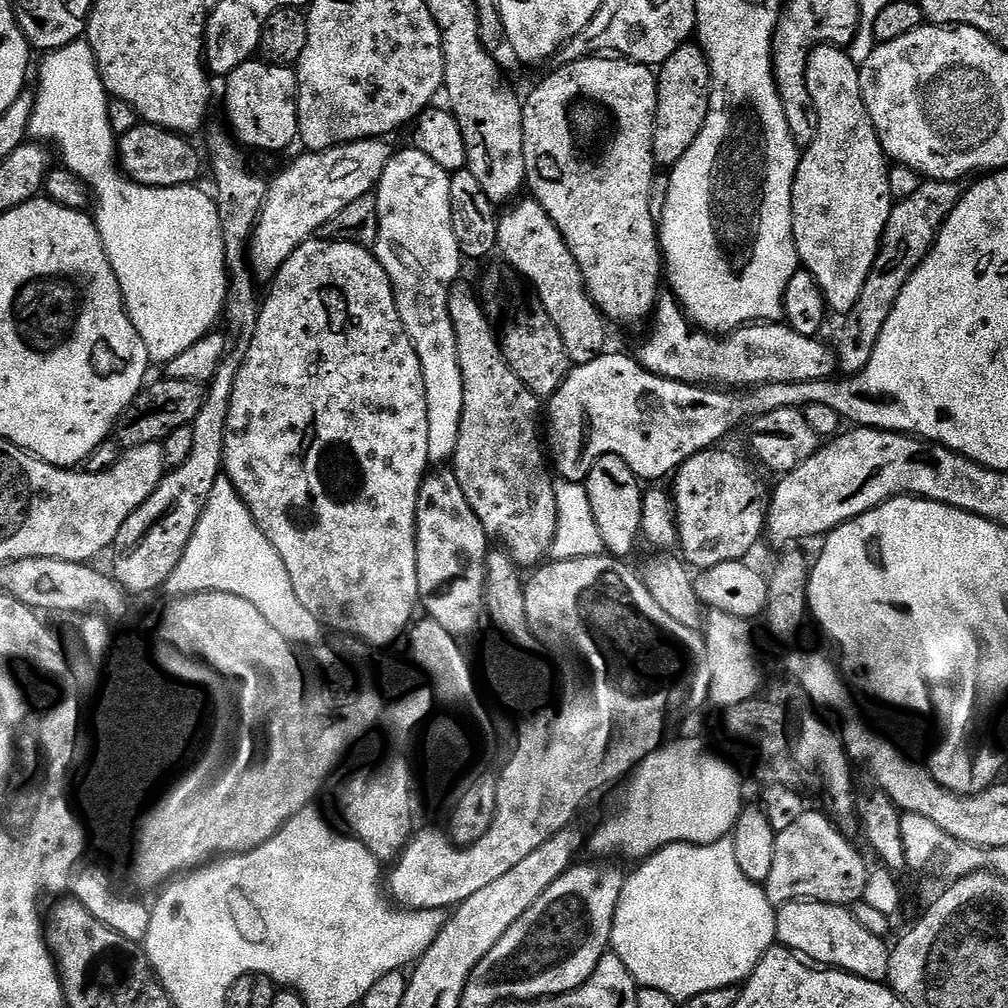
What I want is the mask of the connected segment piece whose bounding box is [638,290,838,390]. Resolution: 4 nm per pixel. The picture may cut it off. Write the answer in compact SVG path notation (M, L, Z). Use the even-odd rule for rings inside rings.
M661 291L656 299L656 310L650 317L652 329L638 351L640 365L647 372L667 380L677 380L683 384L697 386L715 386L720 390L751 390L762 384L809 384L819 380L832 380L838 372L837 353L827 348L814 336L803 336L789 328L784 322L761 322L737 328L727 337L725 344L719 344L716 338L703 330L694 330L694 325L680 306L680 301L671 291Z

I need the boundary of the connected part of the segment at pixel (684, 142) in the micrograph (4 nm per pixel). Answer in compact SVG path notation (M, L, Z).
M689 42L682 45L674 50L674 54L670 54L665 64L659 65L656 89L656 137L652 153L661 169L670 170L684 157L686 150L694 146L694 138L702 134L702 126L706 126L710 110L712 71L708 68L708 60L699 43Z

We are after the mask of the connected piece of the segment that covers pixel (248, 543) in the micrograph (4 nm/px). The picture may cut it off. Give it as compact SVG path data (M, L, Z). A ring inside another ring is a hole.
M221 474L210 490L206 506L200 511L196 533L174 566L166 588L172 591L173 597L189 596L195 592L217 592L246 598L256 592L261 565L270 562L272 552L272 547L265 541L262 530L245 506L244 499L227 476Z

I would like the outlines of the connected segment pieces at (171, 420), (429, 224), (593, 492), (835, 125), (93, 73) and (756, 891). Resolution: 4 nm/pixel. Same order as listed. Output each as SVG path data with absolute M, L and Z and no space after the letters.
M160 378L157 384L149 383L146 390L134 398L130 405L119 418L116 419L114 439L121 449L137 448L147 444L159 444L174 430L189 427L198 418L198 410L202 410L204 384L194 382L178 382L167 378Z
M405 146L388 160L379 184L374 189L380 225L374 245L376 261L386 270L392 283L398 314L422 366L422 382L426 382L426 418L430 422L430 450L428 459L433 465L449 463L458 446L458 430L464 409L464 383L458 366L458 344L454 338L454 324L450 322L450 290L461 279L460 247L454 238L454 222L450 218L450 182L452 177L442 166L426 158L422 150Z
M599 456L583 486L588 492L590 506L594 510L594 526L598 526L598 534L604 543L603 551L612 558L630 555L636 548L636 540L638 544L642 524L642 502L644 501L642 481L634 474L634 470L630 470L630 466L626 466L626 462L622 462L622 458Z
M824 44L820 48L815 48L809 54L808 65L806 66L806 90L810 90L810 102L814 102L814 110L818 110L818 138L814 138L814 142L810 142L810 146L803 149L800 165L794 178L794 186L792 187L794 240L796 242L796 249L800 255L803 271L808 272L814 278L814 282L818 282L818 286L824 295L824 301L827 302L829 309L833 313L840 312L840 314L847 314L855 306L855 303L858 302L858 294L862 294L862 286L866 286L866 278L870 278L870 270L878 258L880 244L884 240L884 231L890 222L890 214L892 213L894 203L894 197L890 190L890 178L888 177L890 161L884 155L882 142L874 130L874 122L864 105L862 82L860 81L860 65L854 63L849 58L847 51L843 47Z
M81 38L75 40L70 46L59 48L56 52L47 53L43 57L44 61L40 64L40 81L34 85L36 101L34 102L34 114L30 114L30 126L28 127L28 135L33 141L47 142L62 159L63 167L69 170L78 178L82 178L82 182L88 184L88 188L92 191L94 197L94 219L96 229L102 238L102 246L106 250L106 254L110 258L110 266L114 266L114 274L120 283L120 289L124 295L124 309L128 312L130 322L134 322L134 330L138 330L138 334L142 338L142 342L146 342L146 350L148 351L149 361L153 365L163 366L167 364L170 358L174 358L178 354L182 354L182 350L190 350L190 346L194 346L194 342L198 342L198 338L202 338L210 331L217 327L216 319L221 319L224 310L224 299L228 297L228 263L224 257L224 243L222 242L222 230L220 229L220 219L218 218L218 210L216 209L216 201L211 195L208 196L200 189L200 186L189 186L187 188L151 188L150 186L142 186L129 180L123 172L120 171L118 160L118 138L110 130L110 118L106 118L106 106L110 99L108 92L104 89L102 78L98 74L98 66L96 59L92 53L92 47L88 45L87 39Z
M731 839L717 840L714 844L665 844L656 849L651 856L643 857L642 862L636 868L636 872L627 873L624 887L620 889L620 897L614 910L612 919L611 951L630 970L630 974L636 980L640 988L653 988L662 990L662 994L670 994L670 998L677 1002L683 1002L694 998L703 992L718 990L719 988L731 988L748 979L755 970L768 949L777 943L776 939L776 908L766 898L763 887L754 883L742 870L738 870L738 858L734 858L734 846Z

